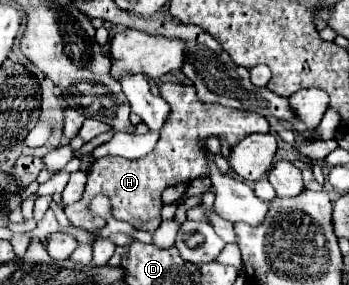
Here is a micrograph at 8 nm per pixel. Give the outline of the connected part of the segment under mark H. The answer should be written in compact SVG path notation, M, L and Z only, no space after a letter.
M159 85L161 97L171 105L171 115L161 127L161 137L155 149L135 161L119 156L107 155L97 159L87 173L85 193L79 201L65 207L65 215L71 225L93 231L97 229L97 217L89 211L89 203L95 195L105 195L111 201L111 215L119 221L133 225L135 229L143 229L153 233L161 223L161 193L165 187L179 185L185 179L195 179L199 175L207 175L207 159L201 153L197 141L205 141L209 135L219 137L219 141L229 141L231 147L237 145L243 137L251 133L267 133L271 131L265 117L241 109L231 109L223 105L207 105L197 99L193 85Z

